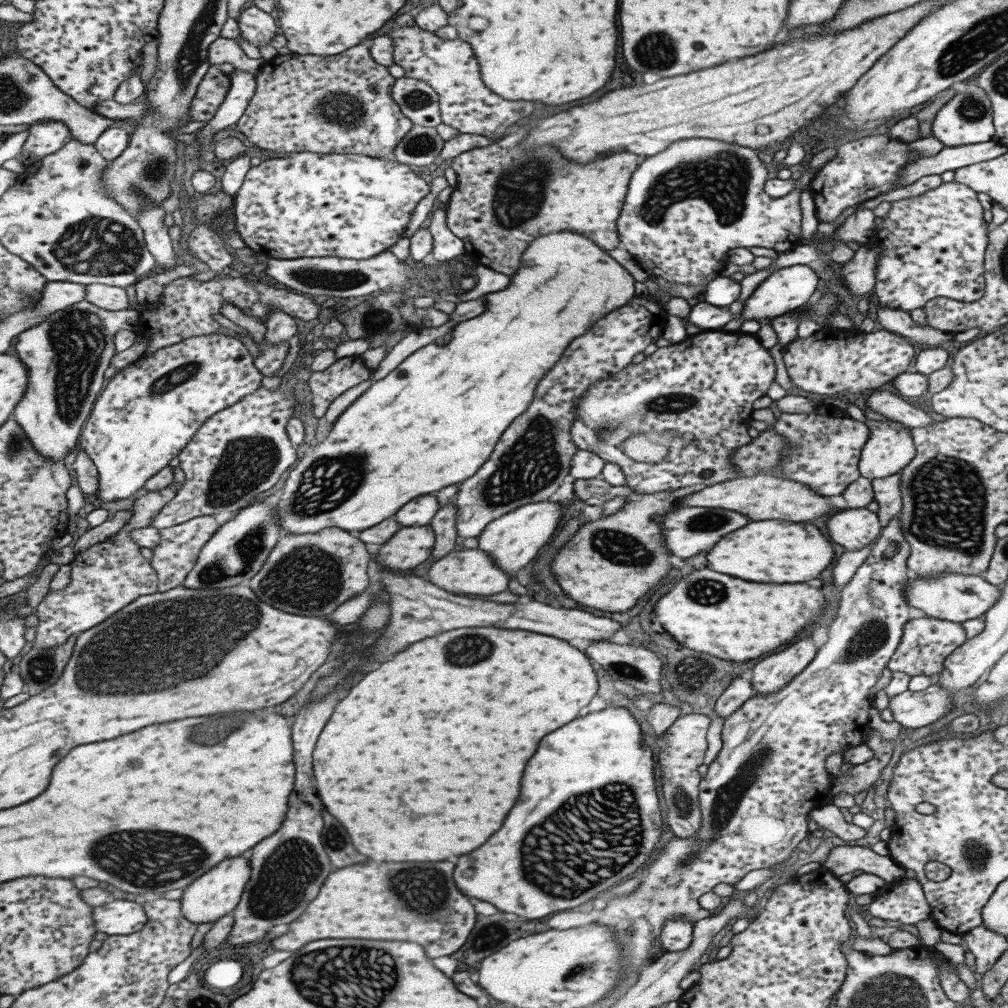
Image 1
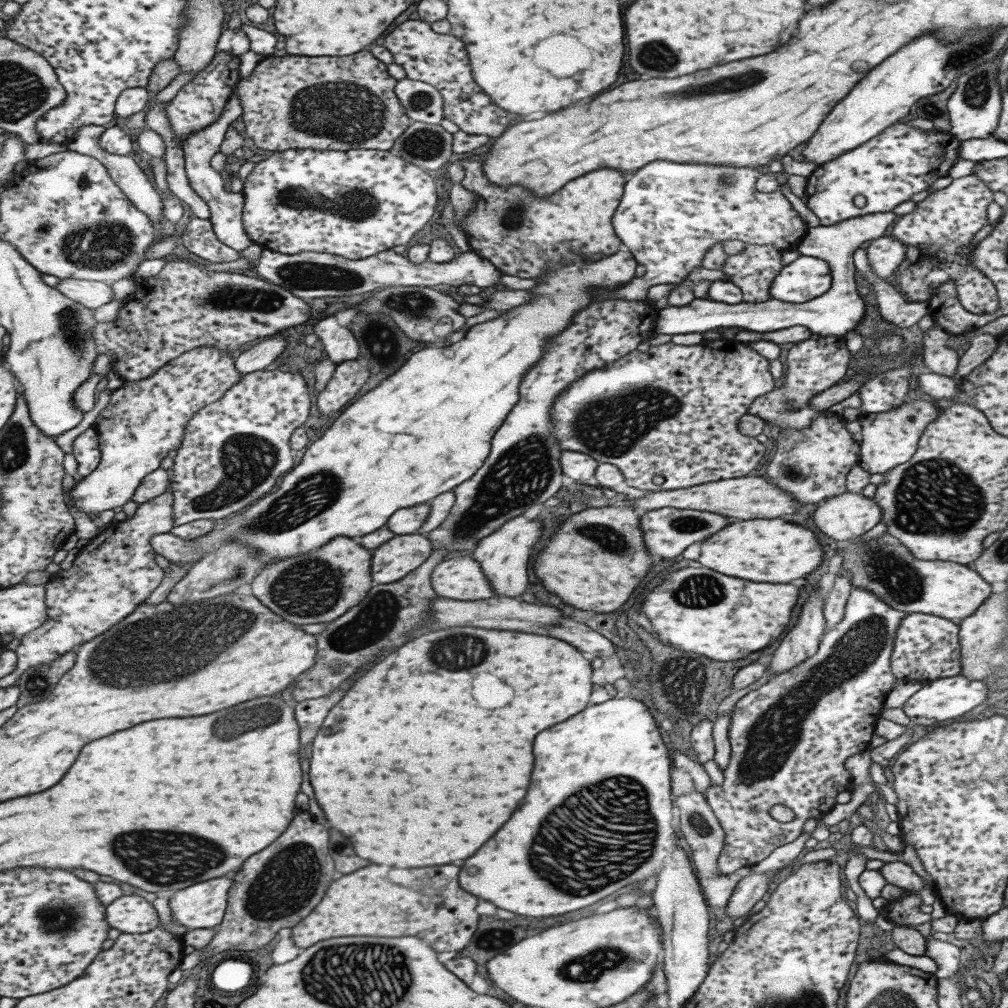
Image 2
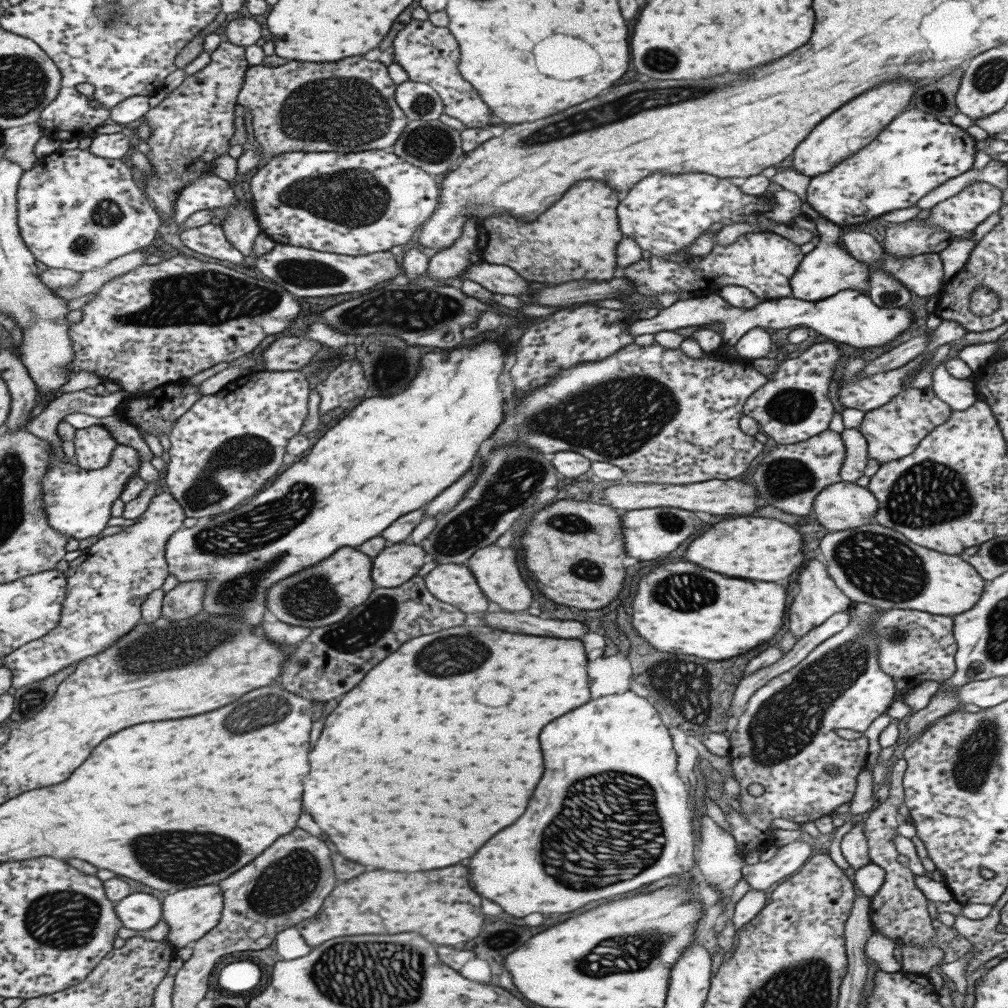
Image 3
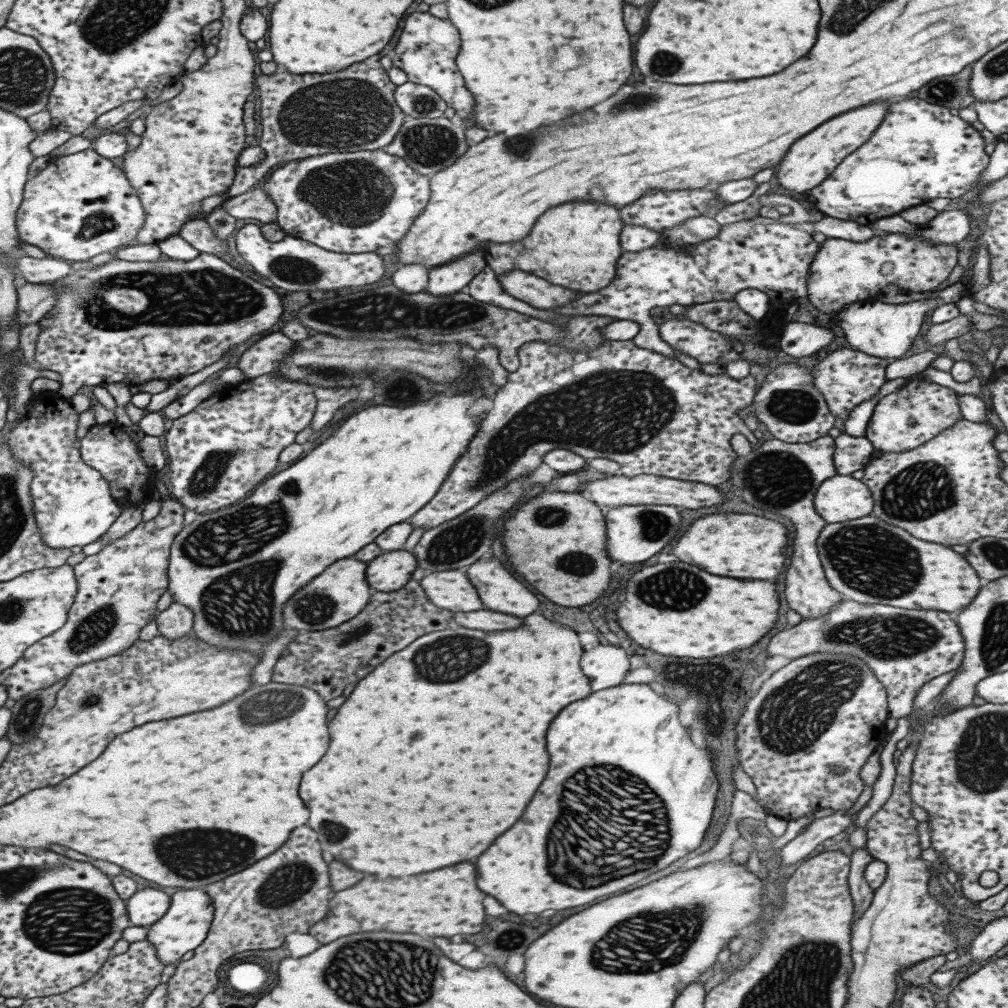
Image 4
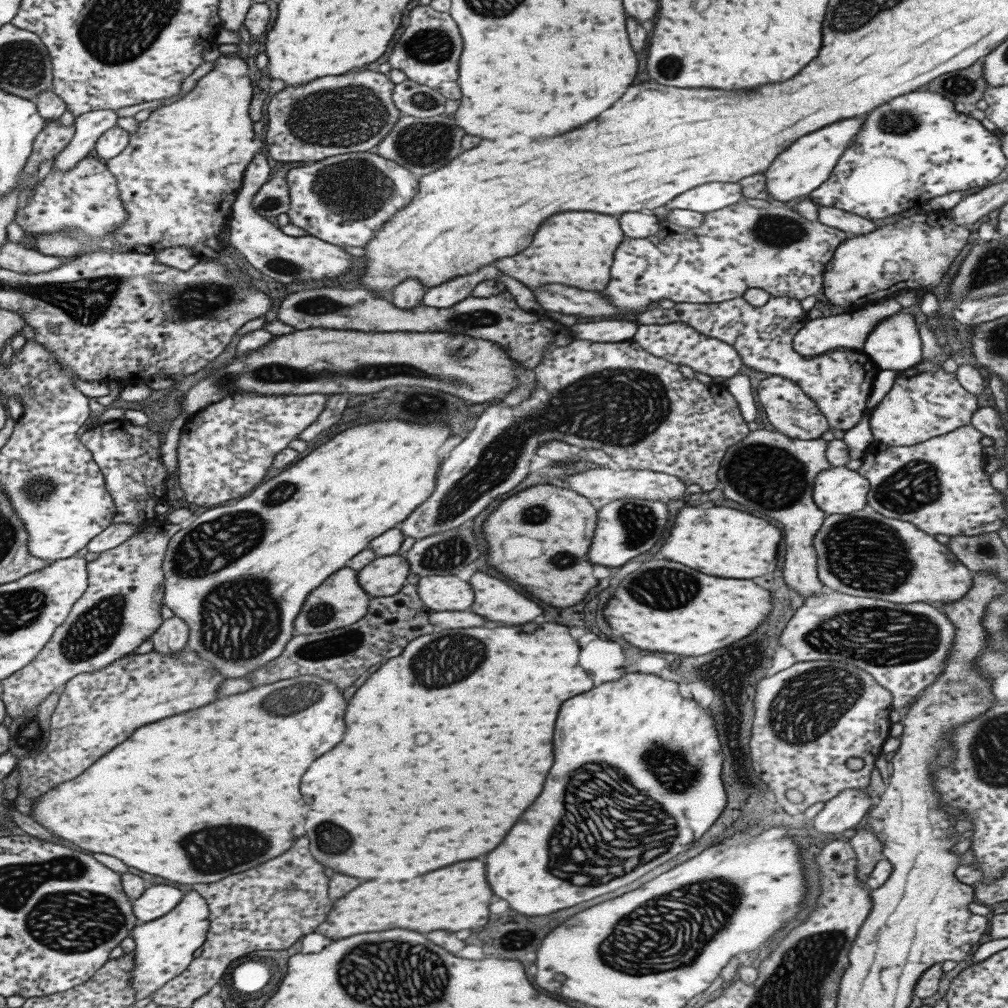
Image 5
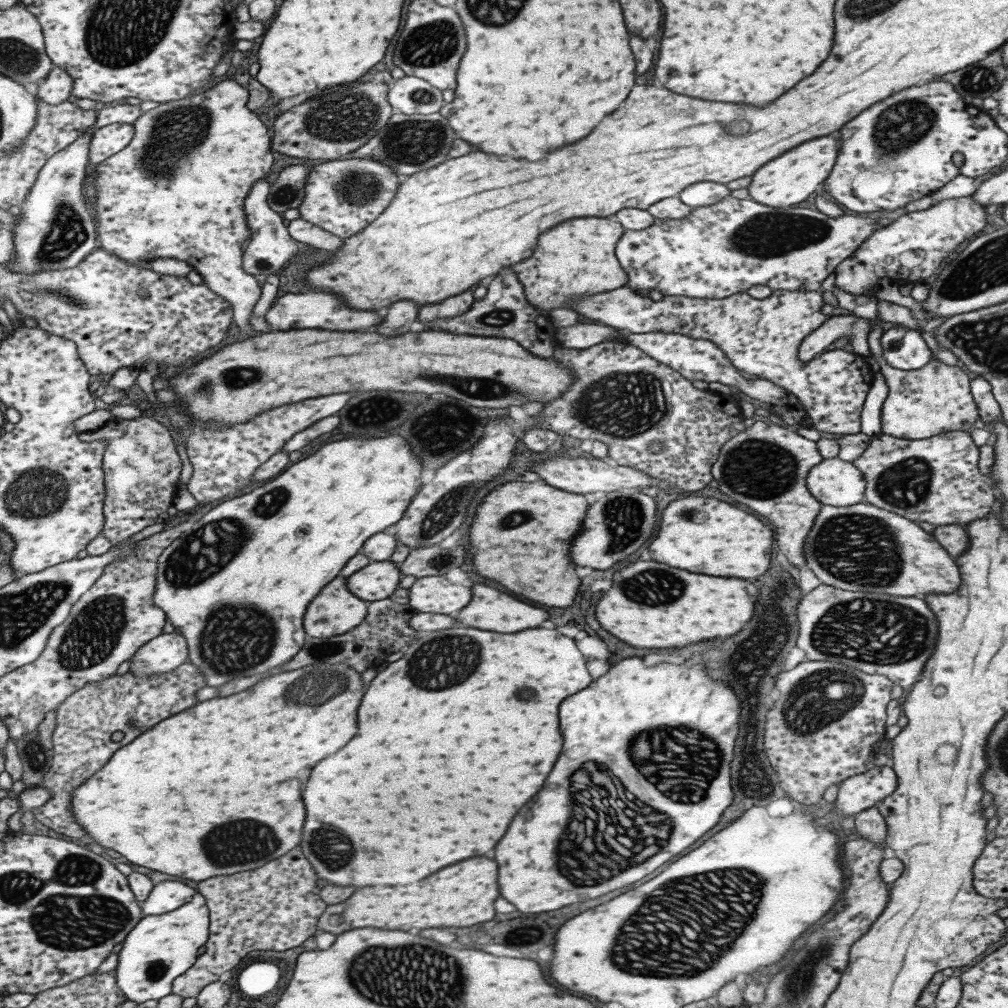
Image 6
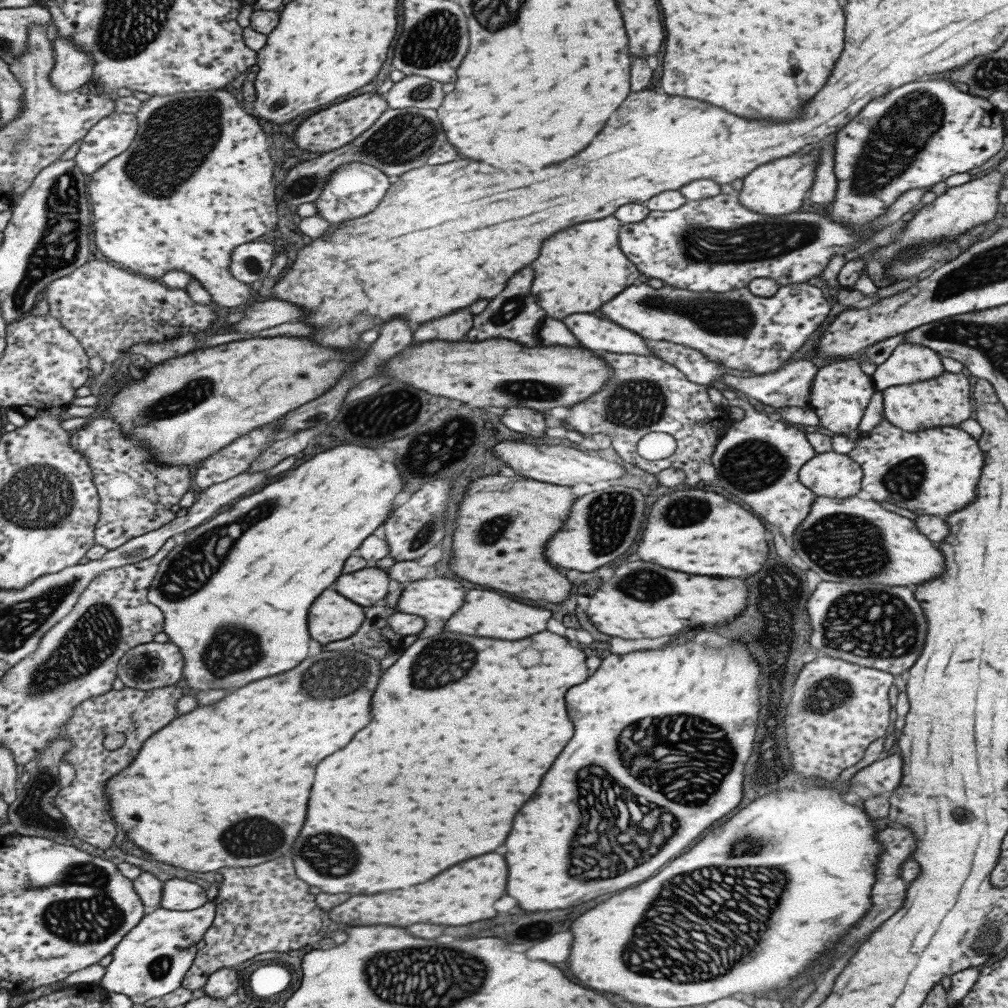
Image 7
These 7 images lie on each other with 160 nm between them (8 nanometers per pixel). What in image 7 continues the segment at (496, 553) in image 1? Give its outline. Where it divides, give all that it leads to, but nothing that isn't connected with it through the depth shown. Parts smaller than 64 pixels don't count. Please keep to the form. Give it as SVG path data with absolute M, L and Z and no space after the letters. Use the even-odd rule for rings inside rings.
M469 590L465 594L463 606L445 621L444 630L457 634L471 634L471 636L487 636L487 638L501 638L501 640L519 640L531 634L545 630L545 622L551 614L547 610L539 610L533 606L525 606L513 600L507 600L495 592L485 590Z

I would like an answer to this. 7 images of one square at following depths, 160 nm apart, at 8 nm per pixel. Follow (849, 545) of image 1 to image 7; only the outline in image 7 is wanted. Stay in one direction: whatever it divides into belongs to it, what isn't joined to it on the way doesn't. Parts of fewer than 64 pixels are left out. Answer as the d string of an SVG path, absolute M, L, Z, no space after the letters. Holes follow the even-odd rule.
M816 453L798 472L798 481L816 496L847 498L860 490L861 467L845 454Z

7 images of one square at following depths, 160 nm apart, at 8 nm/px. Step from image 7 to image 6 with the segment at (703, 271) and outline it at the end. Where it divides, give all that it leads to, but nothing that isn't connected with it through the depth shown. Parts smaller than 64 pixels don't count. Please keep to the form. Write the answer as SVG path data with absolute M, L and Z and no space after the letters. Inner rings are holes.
M728 195L725 198L722 198L719 202L716 202L715 204L710 204L709 206L696 206L695 208L690 209L690 213L685 218L678 218L677 220L661 220L661 219L654 219L654 223L651 226L648 226L647 228L644 228L643 230L624 230L623 234L620 236L620 239L617 240L615 245L615 258L617 258L619 266L621 267L621 270L625 272L626 276L626 286L629 287L631 290L634 290L637 293L640 292L648 292L650 290L657 290L657 292L660 292L662 295L665 296L687 296L689 298L701 298L701 299L722 299L726 296L731 296L732 294L737 294L739 292L746 291L749 287L752 287L755 284L763 284L766 285L767 288L770 288L773 290L790 290L791 292L797 292L800 290L801 292L809 292L813 290L817 290L820 286L821 282L831 274L835 266L839 264L844 258L847 258L849 255L852 254L852 252L865 240L865 238L869 237L870 234L878 228L876 225L876 220L880 218L875 218L877 214L873 214L873 216L865 216L865 218L849 215L846 212L840 214L837 217L831 217L827 214L821 213L815 209L808 209L805 207L785 207L785 208L777 208L777 207L770 207L765 206L764 204L759 204L757 201L751 200L751 198L746 199L737 199L733 198L730 195Z

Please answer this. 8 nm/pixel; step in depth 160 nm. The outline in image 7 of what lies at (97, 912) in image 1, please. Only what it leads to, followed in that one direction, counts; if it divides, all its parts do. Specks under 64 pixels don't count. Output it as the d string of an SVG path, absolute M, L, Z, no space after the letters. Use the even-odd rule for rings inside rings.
M172 878L162 882L159 907L167 910L188 911L199 908L211 898L197 883Z

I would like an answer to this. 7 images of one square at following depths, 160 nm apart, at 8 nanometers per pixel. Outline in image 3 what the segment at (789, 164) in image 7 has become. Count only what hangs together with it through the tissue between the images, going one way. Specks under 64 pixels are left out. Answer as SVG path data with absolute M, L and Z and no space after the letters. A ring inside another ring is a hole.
M891 80L871 88L863 94L854 96L848 103L842 104L837 111L823 118L813 130L793 149L792 165L789 167L799 174L813 178L833 168L844 158L855 154L866 144L873 141L881 129L905 110L909 96L921 84L911 84L907 80Z

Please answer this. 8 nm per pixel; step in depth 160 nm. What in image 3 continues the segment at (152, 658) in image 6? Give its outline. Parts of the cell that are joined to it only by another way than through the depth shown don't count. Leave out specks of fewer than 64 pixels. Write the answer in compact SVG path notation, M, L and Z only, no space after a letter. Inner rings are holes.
M201 579L178 583L162 598L160 616L183 620L202 610L203 591L206 582Z

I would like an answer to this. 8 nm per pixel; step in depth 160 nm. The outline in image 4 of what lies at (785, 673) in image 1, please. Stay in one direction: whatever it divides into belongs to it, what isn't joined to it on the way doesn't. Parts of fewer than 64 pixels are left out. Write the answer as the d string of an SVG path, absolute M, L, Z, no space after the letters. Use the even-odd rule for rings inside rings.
M829 435L817 437L808 443L787 443L773 438L759 447L753 447L745 456L737 456L728 476L733 492L739 494L747 504L781 514L795 526L791 564L785 572L785 598L789 608L802 619L828 614L843 600L829 586L817 556L816 539L826 522L815 512L812 503L819 484L836 475L833 453L834 440Z

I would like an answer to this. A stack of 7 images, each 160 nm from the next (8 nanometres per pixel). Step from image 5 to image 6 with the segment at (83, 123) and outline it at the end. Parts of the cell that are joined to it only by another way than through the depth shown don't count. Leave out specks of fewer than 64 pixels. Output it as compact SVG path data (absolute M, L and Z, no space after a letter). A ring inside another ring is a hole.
M81 133L75 142L44 163L35 187L22 205L23 218L12 226L17 251L16 260L7 264L12 271L33 274L71 268L96 249L96 223L82 200L90 137L89 133Z

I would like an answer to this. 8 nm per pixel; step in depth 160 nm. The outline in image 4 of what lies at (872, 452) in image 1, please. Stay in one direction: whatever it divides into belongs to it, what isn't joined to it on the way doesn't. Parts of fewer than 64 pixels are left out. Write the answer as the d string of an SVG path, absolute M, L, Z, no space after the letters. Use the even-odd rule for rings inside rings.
M921 373L914 374L913 376L907 377L908 381L901 387L898 391L893 393L887 394L882 396L878 401L877 404L873 407L871 416L869 417L869 422L867 422L865 430L864 430L864 437L872 444L872 450L879 451L879 452L905 452L927 442L930 438L933 438L938 432L945 430L952 426L952 424L959 419L963 419L958 407L958 395L957 393L953 392L953 390L945 387L940 386L935 383L931 383L931 381L925 381L925 379L921 376Z

